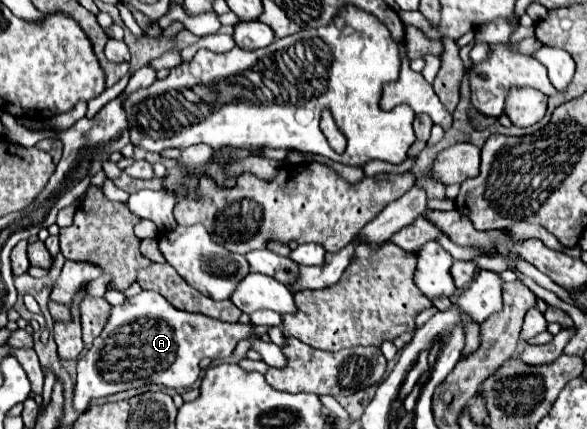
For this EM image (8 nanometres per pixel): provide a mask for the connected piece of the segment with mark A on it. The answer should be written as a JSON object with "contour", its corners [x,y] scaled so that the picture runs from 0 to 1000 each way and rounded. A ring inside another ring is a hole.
{"contour":[[[245,676],[235,690],[215,695],[211,709],[191,718],[191,732],[187,732],[174,779],[167,788],[160,788],[157,811],[147,821],[143,834],[136,834],[129,914],[126,914],[126,937],[123,937],[126,956],[143,960],[153,942],[150,932],[157,932],[157,928],[174,928],[174,923],[184,923],[194,914],[239,904],[249,895],[276,895],[276,900],[300,904],[300,909],[320,909],[337,886],[337,872],[341,872],[337,848],[344,834],[361,834],[361,839],[388,834],[409,793],[422,793],[429,802],[429,816],[436,816],[457,853],[470,853],[470,858],[484,853],[484,825],[477,821],[477,807],[470,807],[463,797],[446,797],[433,779],[433,760],[426,751],[422,755],[375,751],[375,746],[354,741],[348,732],[303,723],[276,685],[269,685],[262,676]]]}

